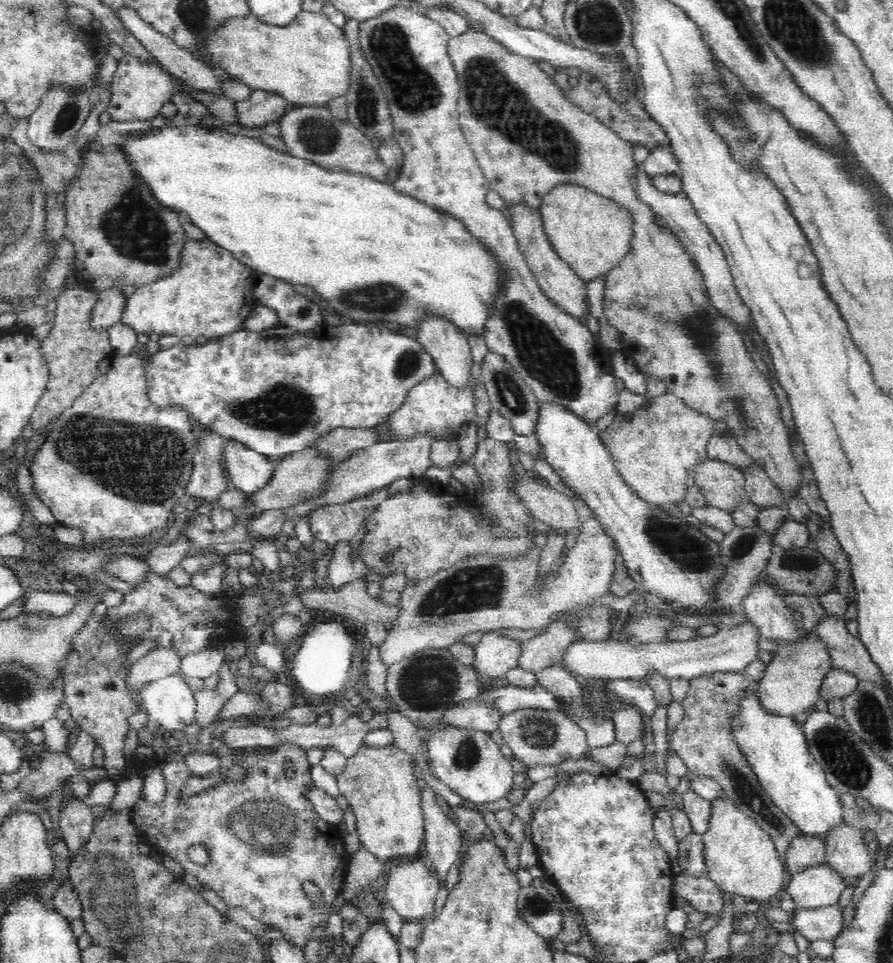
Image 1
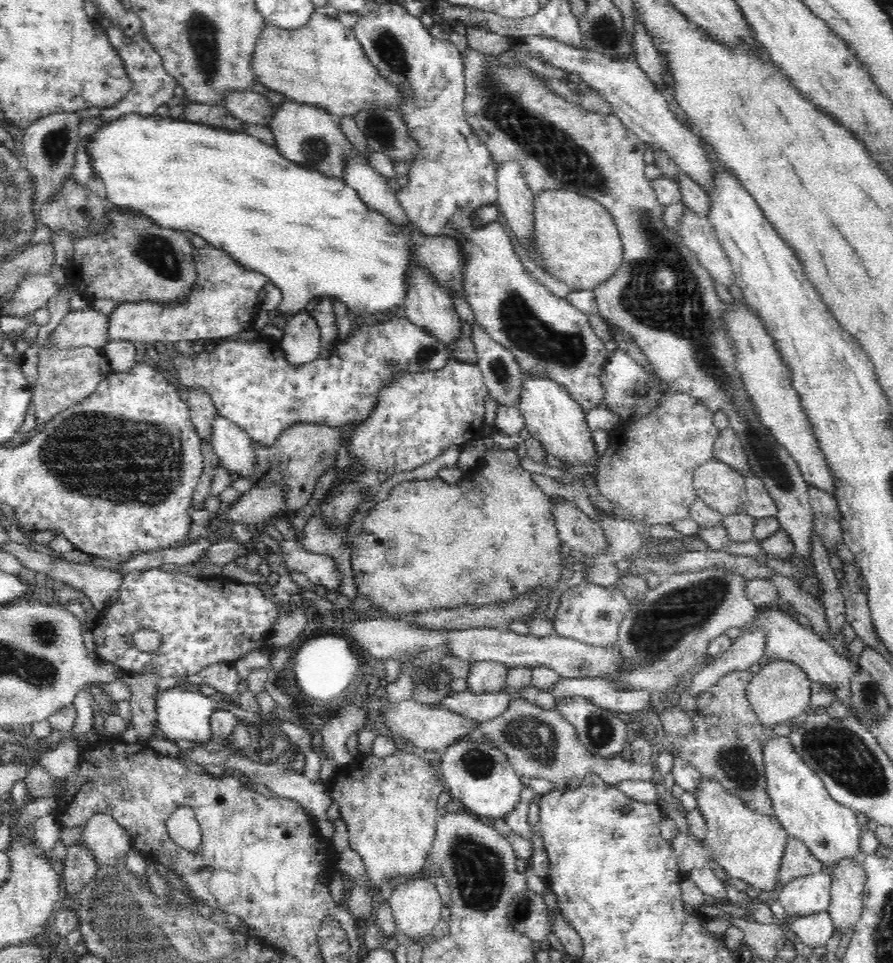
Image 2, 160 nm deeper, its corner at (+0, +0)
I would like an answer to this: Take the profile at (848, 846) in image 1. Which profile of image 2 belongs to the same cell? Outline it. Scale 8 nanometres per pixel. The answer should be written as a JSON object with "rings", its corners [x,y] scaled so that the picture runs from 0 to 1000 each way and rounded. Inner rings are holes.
{"rings":[[[956,892],[941,894],[937,900],[933,901],[931,913],[929,939],[926,946],[934,961],[934,968],[940,968],[941,974],[943,974],[951,966],[955,970],[957,962],[965,951],[966,924],[970,916],[970,907],[965,894],[956,894]]]}

